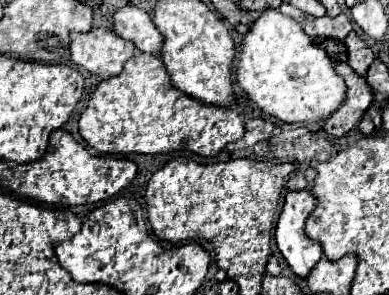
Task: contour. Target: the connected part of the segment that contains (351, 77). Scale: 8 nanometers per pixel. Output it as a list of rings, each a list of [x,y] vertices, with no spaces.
[[[337,63],[335,71],[345,79],[349,93],[347,93],[345,105],[337,113],[333,113],[333,117],[329,117],[329,121],[325,121],[323,129],[325,129],[325,133],[329,133],[333,137],[345,137],[351,129],[357,127],[363,113],[371,105],[373,91],[367,85],[365,77],[357,75],[347,63]]]

